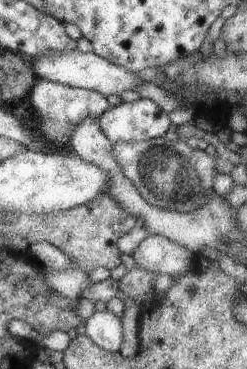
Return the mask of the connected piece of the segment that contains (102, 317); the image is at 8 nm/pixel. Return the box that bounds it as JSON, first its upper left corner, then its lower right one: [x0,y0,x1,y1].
[84,311,122,352]

